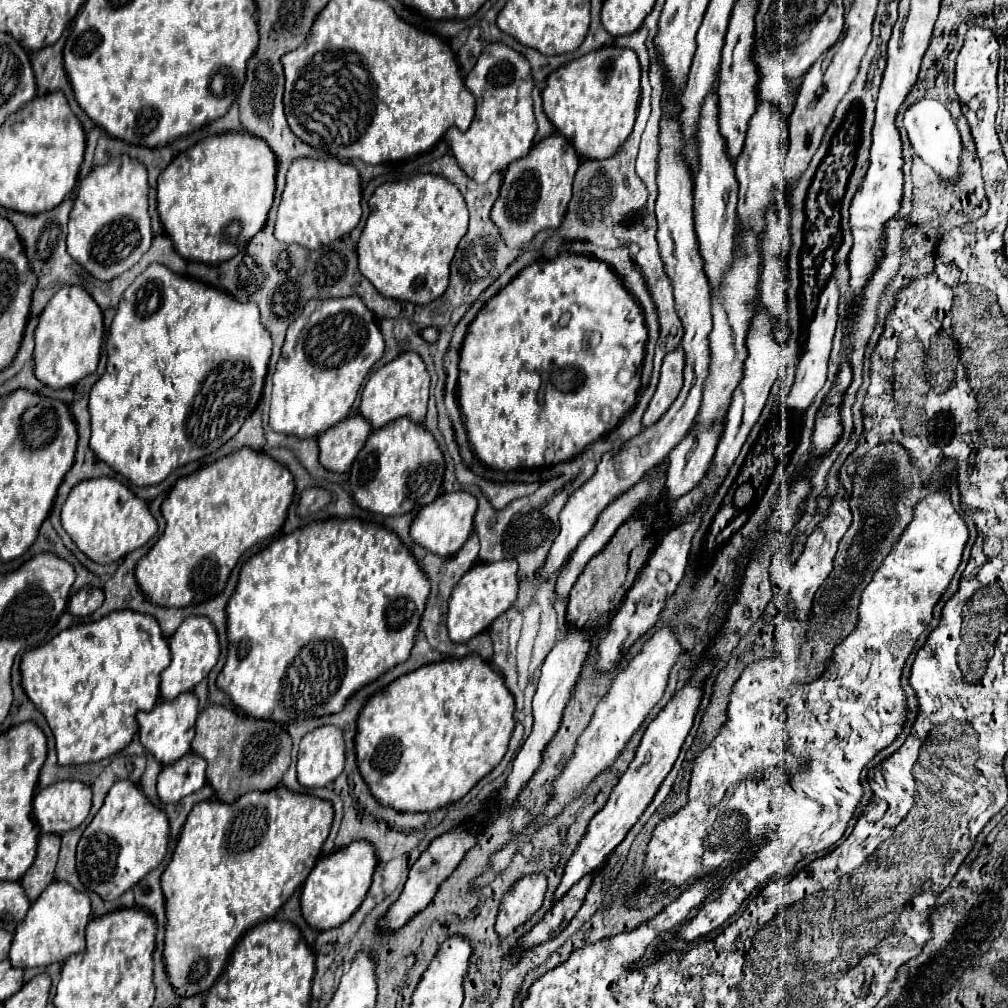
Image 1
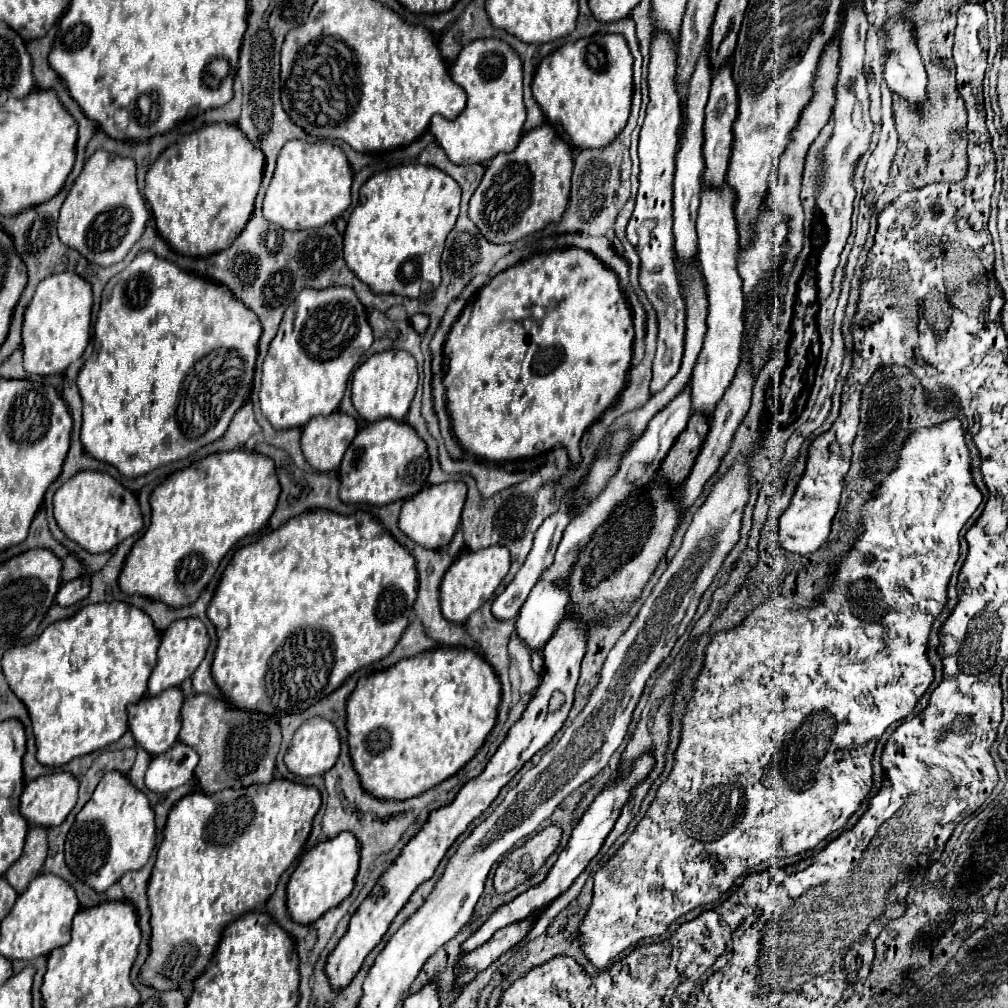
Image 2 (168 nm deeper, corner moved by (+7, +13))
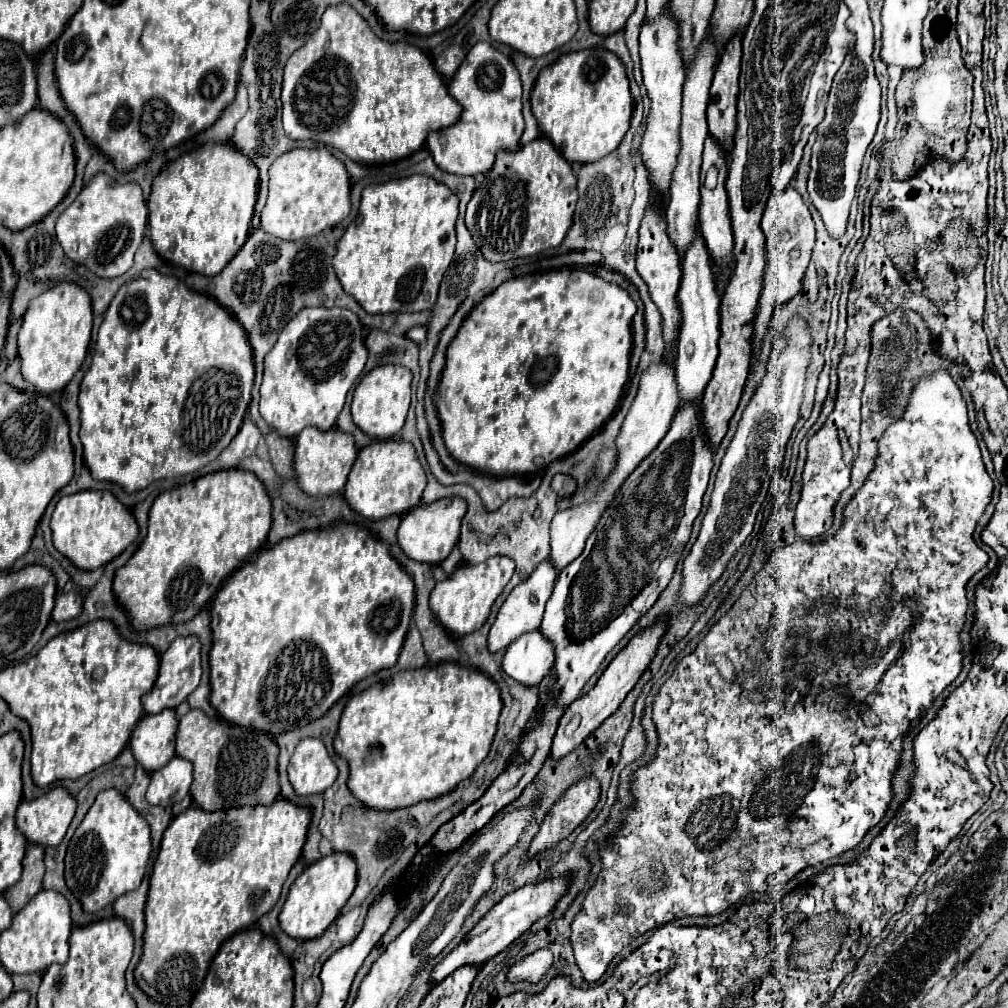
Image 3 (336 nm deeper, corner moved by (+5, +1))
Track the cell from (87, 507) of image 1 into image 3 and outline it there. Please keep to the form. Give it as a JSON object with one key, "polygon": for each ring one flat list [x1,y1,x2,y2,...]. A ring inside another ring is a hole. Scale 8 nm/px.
{"polygon":[[108,490,78,492,60,498,52,512,50,528,54,548,58,548,58,552,62,552,74,566,82,570,96,570,104,566,138,538,136,518]]}

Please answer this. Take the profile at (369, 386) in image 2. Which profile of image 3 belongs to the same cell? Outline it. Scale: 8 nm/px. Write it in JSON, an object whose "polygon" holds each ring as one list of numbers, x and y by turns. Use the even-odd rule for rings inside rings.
{"polygon":[[384,364,368,372,354,390,352,400,352,420,354,424,372,438,394,438,406,420,406,412,410,406,410,382,412,372,402,366]]}

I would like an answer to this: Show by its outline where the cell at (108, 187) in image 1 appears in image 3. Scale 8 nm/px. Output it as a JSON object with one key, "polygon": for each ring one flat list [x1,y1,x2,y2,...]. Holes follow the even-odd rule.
{"polygon":[[96,174,78,194,78,198,60,214,56,236,66,256,78,264,86,264,100,278,116,278,128,272,134,252,144,238,148,224,148,208,142,188,136,182,118,184,108,174]]}

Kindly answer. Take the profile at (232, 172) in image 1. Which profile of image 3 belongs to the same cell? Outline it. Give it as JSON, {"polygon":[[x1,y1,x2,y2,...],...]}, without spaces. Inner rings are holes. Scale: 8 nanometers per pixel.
{"polygon":[[204,144,200,150,176,158,154,178,152,194,148,198,148,232,156,254,202,276,216,276,248,238,256,194,258,170,250,164,250,160,246,160,246,156,234,152,230,144]]}

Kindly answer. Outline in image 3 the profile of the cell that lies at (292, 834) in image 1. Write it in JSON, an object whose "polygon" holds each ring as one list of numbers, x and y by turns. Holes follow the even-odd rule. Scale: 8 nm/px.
{"polygon":[[284,798,270,806,244,806,220,812,190,806,170,822,150,876,144,948,134,970,136,984,150,1000,164,1006,186,1006,192,1002,220,944,232,934,254,926,276,904,290,868,302,854,308,824,310,808,300,808]]}

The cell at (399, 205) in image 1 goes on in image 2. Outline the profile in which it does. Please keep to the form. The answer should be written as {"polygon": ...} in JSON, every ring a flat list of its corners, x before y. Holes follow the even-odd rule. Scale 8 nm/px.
{"polygon":[[422,164,396,166,378,172,360,188,360,204,354,208,344,232,344,260,348,268,372,288,372,292,408,298,432,292,440,284,440,254,444,250,446,236,456,224,458,212,460,186,446,172]]}

